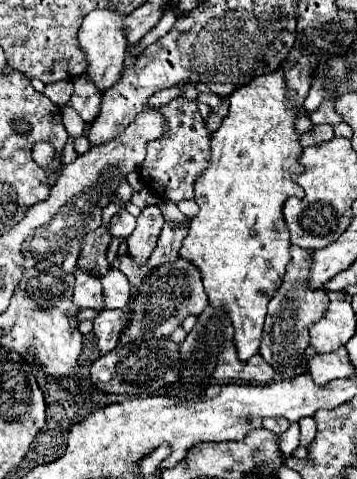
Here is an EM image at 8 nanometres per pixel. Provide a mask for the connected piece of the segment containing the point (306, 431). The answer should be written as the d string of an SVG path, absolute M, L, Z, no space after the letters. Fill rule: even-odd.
M303 418L299 422L301 426L301 444L299 446L309 446L313 436L315 436L315 420L313 418Z

